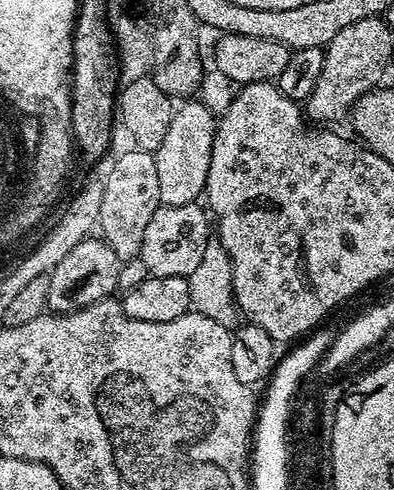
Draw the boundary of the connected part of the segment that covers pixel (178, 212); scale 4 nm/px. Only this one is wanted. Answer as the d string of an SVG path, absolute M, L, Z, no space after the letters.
M195 202L184 206L163 204L156 210L156 214L152 214L152 219L148 222L140 258L144 266L148 266L151 276L188 278L200 263L204 250L208 250L208 242L211 239L212 220L201 203Z

